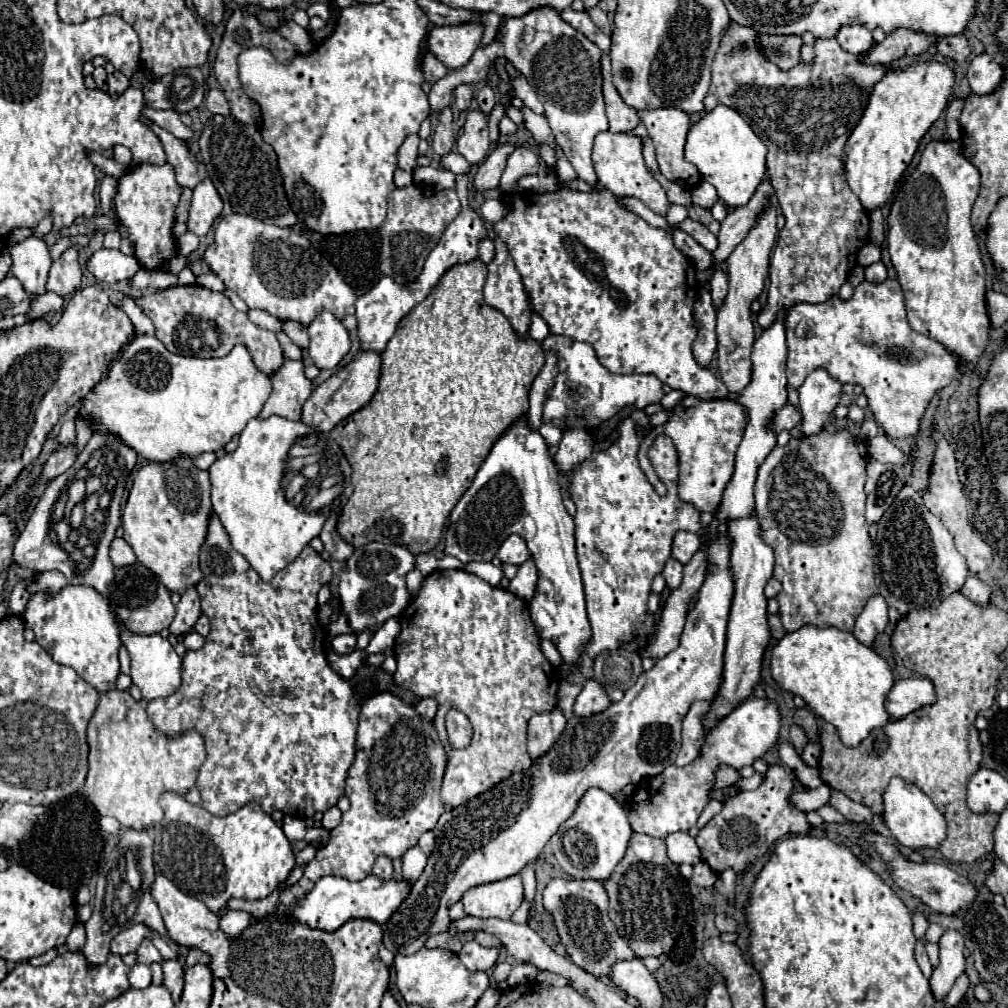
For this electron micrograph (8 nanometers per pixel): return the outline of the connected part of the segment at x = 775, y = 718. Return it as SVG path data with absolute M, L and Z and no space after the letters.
M751 697L737 705L705 739L701 755L687 767L669 765L663 773L643 783L633 797L633 809L629 811L629 821L633 831L645 833L657 839L665 839L675 831L687 831L697 823L697 817L705 803L709 801L707 783L713 779L715 769L725 763L735 769L751 765L753 759L763 757L777 741L781 729L779 705L771 699Z

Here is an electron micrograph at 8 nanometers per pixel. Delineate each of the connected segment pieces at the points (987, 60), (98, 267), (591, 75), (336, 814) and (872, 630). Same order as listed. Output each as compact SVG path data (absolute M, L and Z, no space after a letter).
M987 53L977 55L971 65L969 65L969 85L977 95L987 95L991 91L995 91L1001 81L1003 81L1003 67L995 61L991 61L991 57Z
M99 249L89 259L89 269L97 281L115 283L115 281L119 281L117 277L107 279L107 275L103 275L103 273L107 273L107 269L127 269L127 277L133 277L137 273L137 259L123 255L119 249Z
M537 7L523 17L507 19L499 35L489 45L479 47L467 65L451 69L443 79L439 79L429 93L431 111L441 111L447 107L451 91L455 91L461 83L477 85L485 81L485 75L495 67L495 61L505 57L521 75L525 75L537 93L545 107L545 117L551 125L555 141L575 167L579 179L595 185L597 175L591 167L593 139L597 133L609 131L601 95L601 55L603 53L595 43L561 19L561 11L553 7Z
M331 807L329 811L325 811L321 823L323 823L325 829L335 829L335 825L339 825L339 821L341 821L341 811L339 811L339 807Z
M871 595L855 621L853 635L865 645L873 645L875 635L885 631L885 627L887 627L887 601L881 595Z

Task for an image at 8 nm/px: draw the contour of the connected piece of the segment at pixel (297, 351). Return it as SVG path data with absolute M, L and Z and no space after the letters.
M282 330L277 332L276 336L286 358L293 360L302 359L302 349L295 345Z

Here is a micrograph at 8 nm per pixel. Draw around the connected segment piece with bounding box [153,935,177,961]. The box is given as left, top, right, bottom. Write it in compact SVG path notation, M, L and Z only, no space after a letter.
M153 935L153 943L155 943L155 947L159 949L159 953L163 955L163 961L173 961L173 959L177 959L177 951L171 947L171 943L167 943L165 939L155 937L155 935Z

